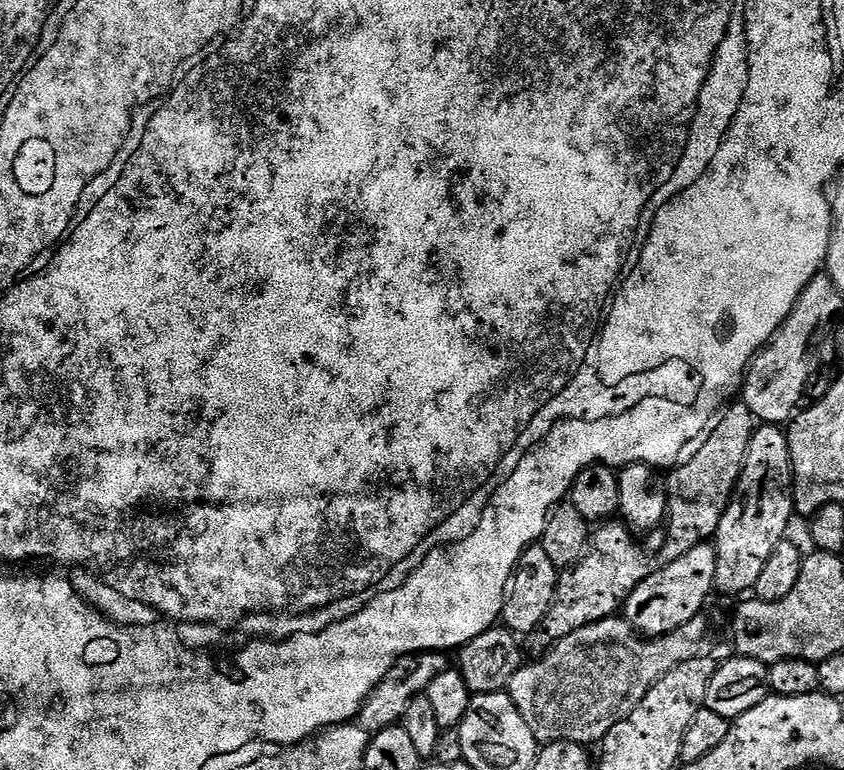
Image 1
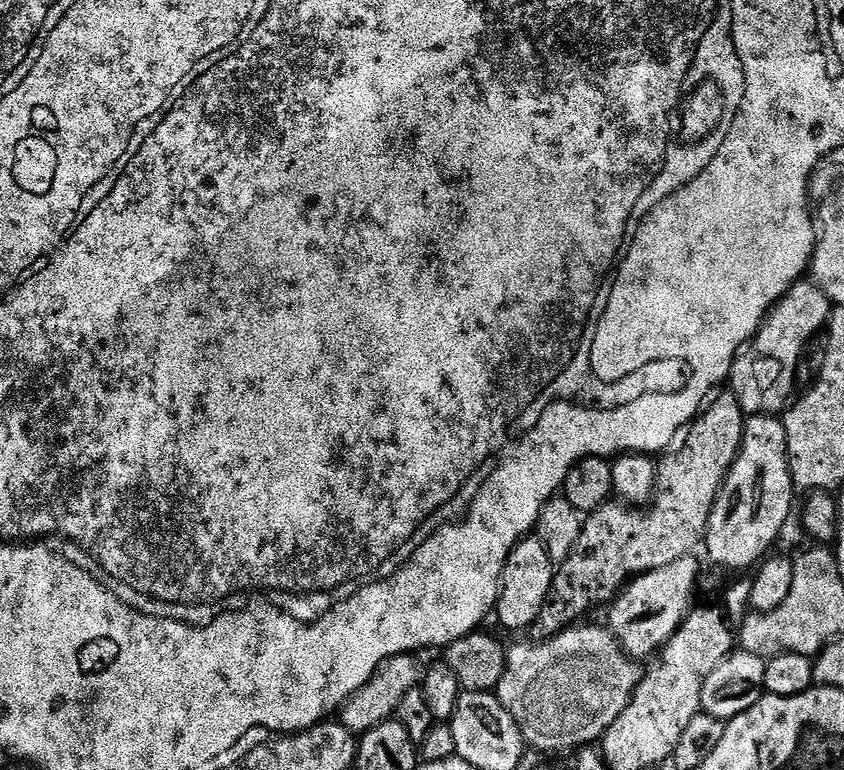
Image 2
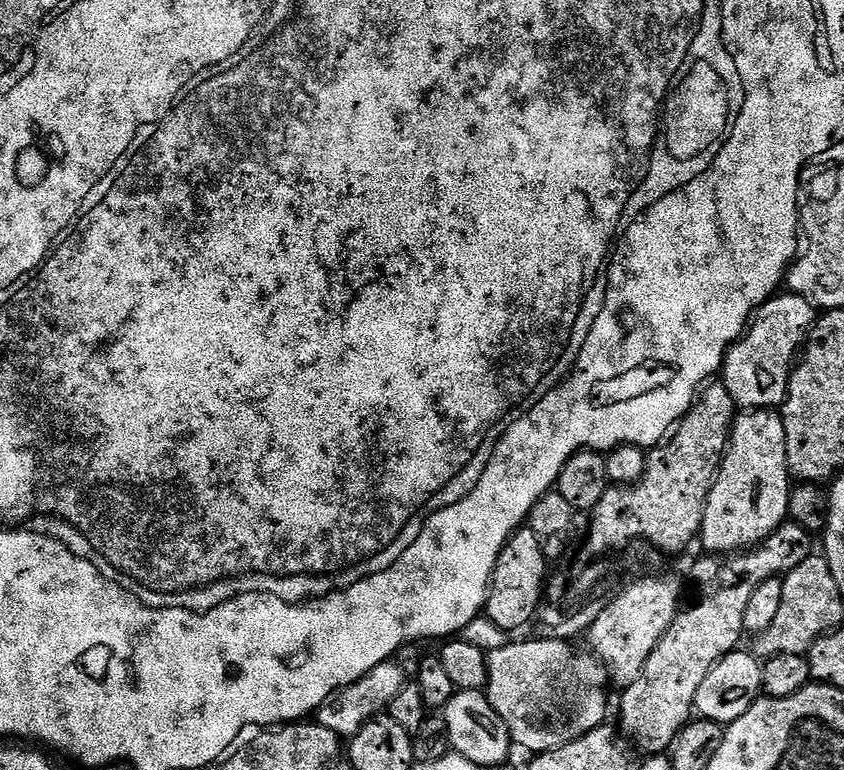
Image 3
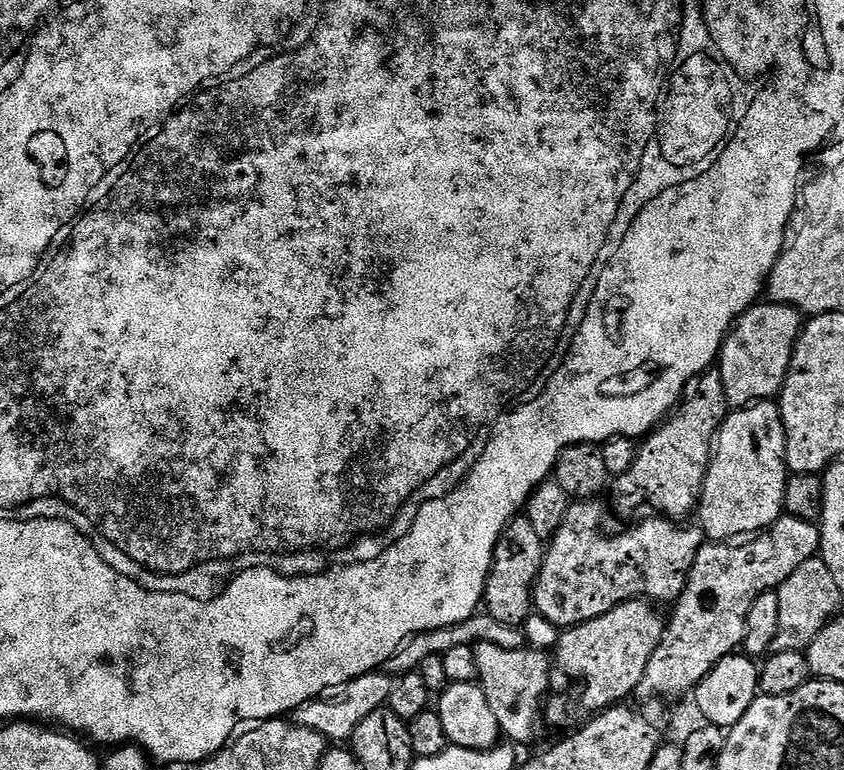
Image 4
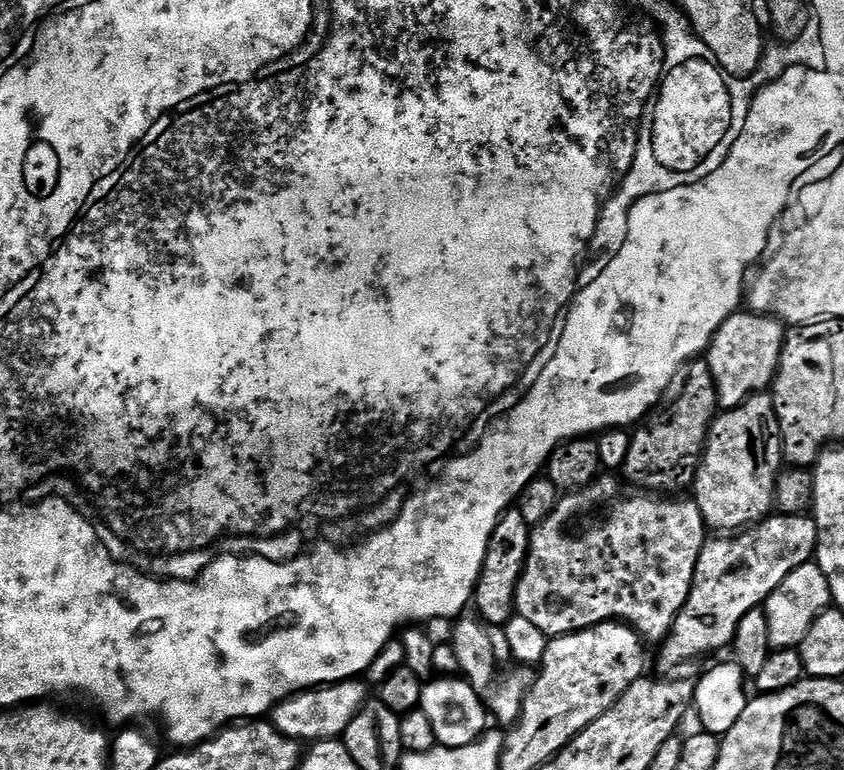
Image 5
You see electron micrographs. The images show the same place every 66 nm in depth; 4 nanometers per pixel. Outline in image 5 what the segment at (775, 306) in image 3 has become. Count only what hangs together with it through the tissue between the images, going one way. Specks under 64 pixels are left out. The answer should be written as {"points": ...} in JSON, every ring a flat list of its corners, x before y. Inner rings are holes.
{"points":[[737,310,714,334,706,353,721,409,738,408,751,396,771,389,784,349,786,328,775,316,759,316,751,310]]}

